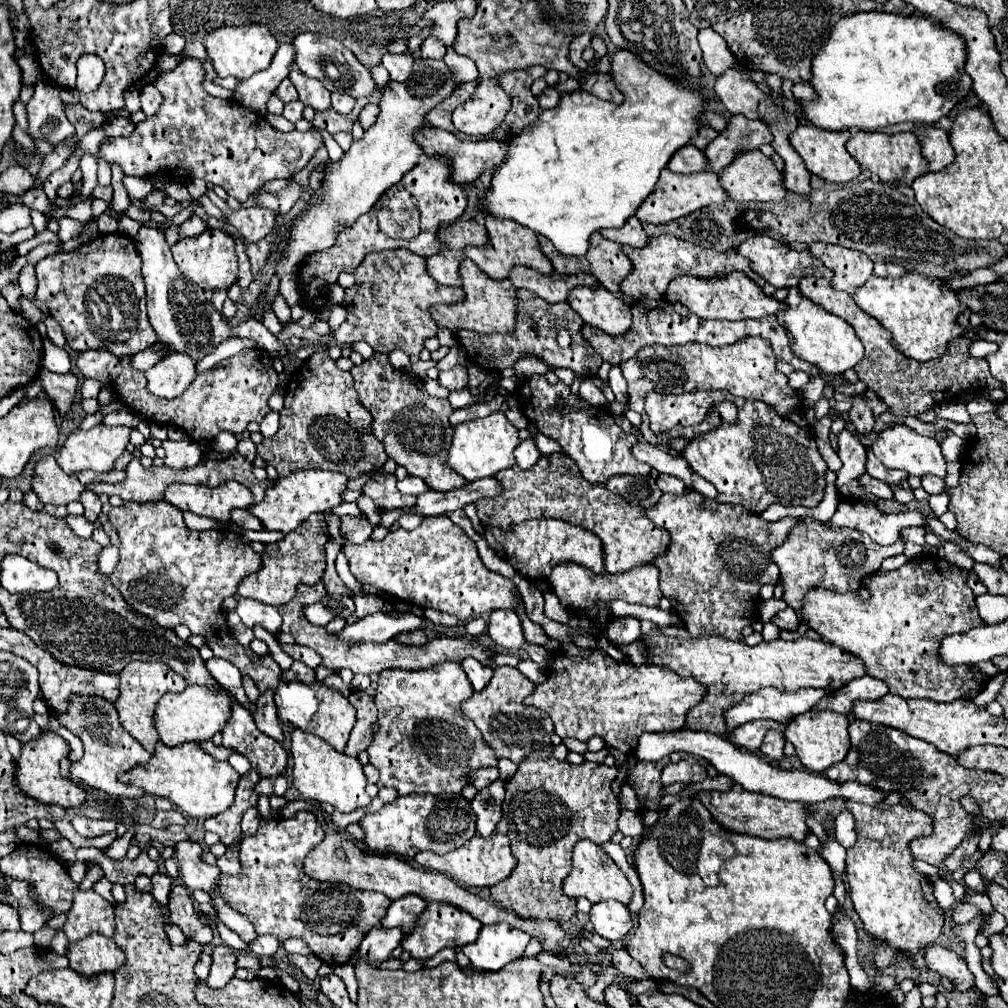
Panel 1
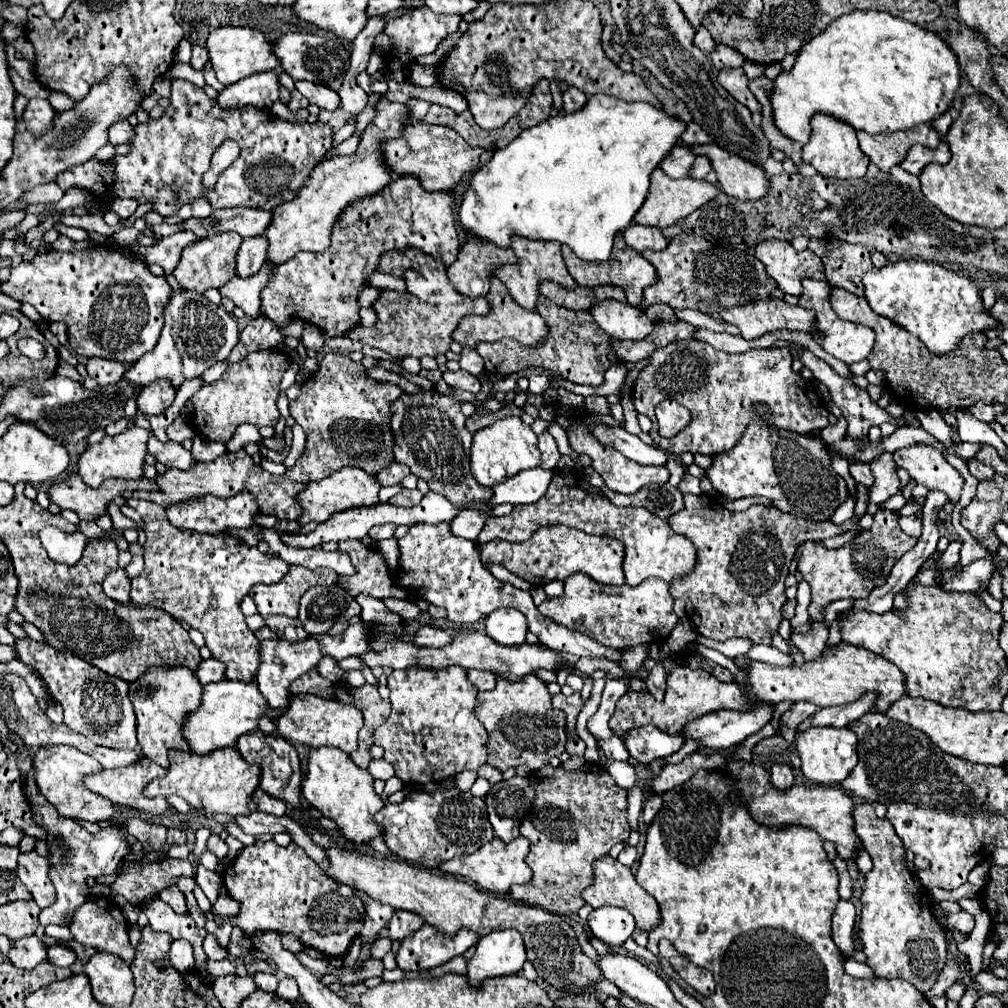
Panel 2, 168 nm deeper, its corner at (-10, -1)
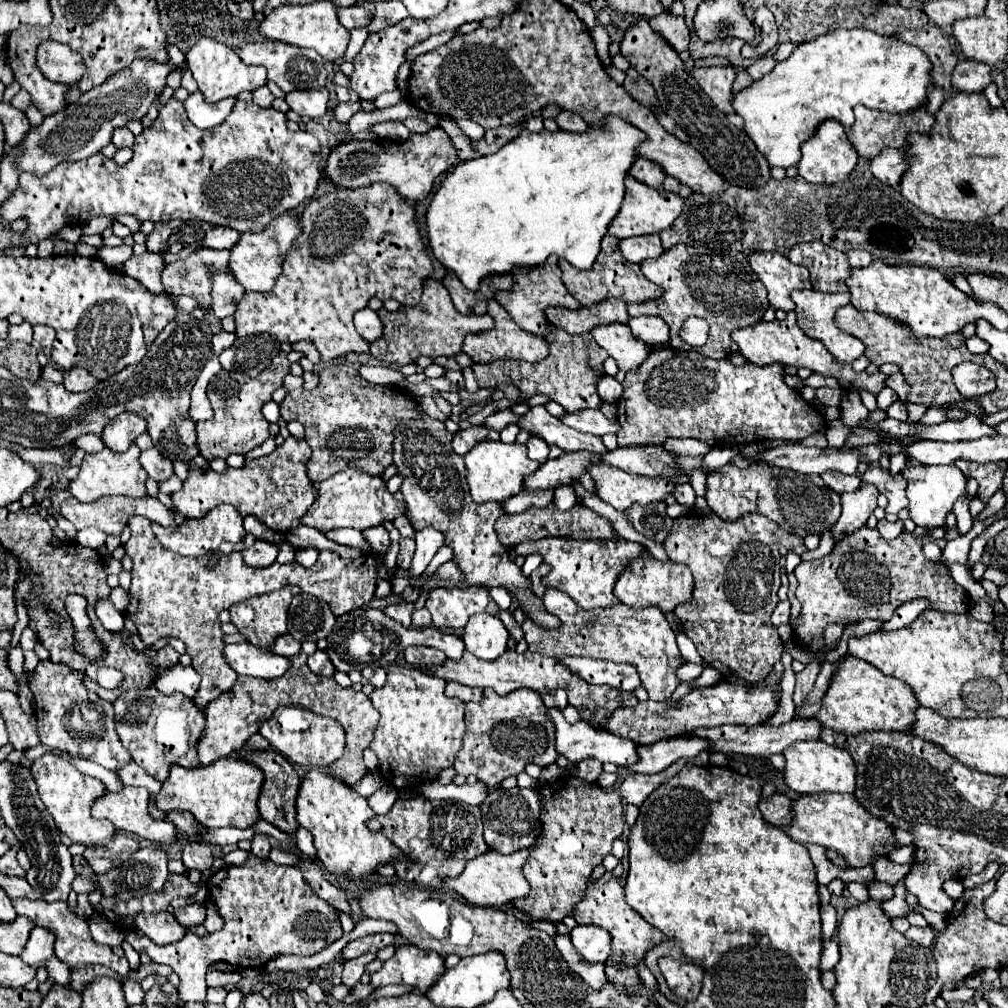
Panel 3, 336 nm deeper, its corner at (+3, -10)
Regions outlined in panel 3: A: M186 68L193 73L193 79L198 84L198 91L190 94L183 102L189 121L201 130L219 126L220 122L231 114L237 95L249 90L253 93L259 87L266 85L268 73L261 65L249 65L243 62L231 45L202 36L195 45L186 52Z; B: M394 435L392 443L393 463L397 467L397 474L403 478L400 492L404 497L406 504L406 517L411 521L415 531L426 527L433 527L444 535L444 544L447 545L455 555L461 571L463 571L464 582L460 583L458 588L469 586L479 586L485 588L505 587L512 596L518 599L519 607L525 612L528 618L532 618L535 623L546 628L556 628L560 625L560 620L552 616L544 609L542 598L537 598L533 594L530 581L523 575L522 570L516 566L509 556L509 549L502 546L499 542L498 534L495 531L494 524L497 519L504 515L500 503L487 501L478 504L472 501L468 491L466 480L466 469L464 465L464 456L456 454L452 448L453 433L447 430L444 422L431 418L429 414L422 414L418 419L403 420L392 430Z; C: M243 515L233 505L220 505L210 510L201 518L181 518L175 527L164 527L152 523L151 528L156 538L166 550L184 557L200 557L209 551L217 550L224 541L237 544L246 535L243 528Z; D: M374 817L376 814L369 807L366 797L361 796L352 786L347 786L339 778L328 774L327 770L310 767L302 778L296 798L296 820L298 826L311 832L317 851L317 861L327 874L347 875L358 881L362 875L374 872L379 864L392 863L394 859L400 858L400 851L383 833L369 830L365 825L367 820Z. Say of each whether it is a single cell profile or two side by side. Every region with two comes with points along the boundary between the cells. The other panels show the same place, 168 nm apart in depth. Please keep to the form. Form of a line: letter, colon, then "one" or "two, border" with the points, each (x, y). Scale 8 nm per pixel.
A: two, border (198, 91), (209, 102), (216, 101), (222, 97), (235, 97)
B: one
C: one
D: one

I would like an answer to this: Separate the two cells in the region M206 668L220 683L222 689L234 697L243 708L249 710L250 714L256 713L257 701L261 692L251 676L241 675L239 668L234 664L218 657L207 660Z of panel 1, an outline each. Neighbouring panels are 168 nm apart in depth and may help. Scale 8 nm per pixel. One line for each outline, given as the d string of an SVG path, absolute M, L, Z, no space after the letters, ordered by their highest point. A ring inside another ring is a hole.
M213 657L206 662L207 671L214 679L220 683L222 689L227 691L231 697L234 697L243 708L250 711L250 714L256 713L257 702L250 701L243 688L241 673L239 668L234 664L223 660L222 658Z
M241 675L241 680L243 682L243 688L246 695L248 695L248 699L250 701L257 702L261 692L259 692L258 686L254 683L254 679L251 676Z

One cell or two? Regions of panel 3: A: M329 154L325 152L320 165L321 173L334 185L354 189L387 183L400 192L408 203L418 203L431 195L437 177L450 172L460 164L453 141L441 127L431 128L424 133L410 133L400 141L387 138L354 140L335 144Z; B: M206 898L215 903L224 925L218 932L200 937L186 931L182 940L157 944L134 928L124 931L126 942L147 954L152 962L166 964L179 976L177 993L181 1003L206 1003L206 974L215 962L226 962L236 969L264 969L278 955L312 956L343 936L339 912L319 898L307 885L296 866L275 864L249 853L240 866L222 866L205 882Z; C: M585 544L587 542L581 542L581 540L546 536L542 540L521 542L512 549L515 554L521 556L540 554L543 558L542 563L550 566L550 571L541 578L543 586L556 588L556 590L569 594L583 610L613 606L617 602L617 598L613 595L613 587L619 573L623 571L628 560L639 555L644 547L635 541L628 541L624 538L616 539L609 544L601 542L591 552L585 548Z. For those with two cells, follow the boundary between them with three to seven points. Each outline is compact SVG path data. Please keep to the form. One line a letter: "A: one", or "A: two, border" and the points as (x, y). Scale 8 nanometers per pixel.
A: one
B: one
C: one

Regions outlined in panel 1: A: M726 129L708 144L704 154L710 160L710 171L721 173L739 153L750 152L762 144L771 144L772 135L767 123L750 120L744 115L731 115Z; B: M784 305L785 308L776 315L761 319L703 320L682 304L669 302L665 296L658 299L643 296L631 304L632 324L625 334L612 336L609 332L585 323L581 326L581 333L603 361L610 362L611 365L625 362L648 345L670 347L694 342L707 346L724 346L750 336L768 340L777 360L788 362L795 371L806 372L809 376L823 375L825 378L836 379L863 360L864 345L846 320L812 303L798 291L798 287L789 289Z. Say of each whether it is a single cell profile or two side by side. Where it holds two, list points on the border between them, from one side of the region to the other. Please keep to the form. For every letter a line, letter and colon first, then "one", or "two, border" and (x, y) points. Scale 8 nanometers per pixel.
A: one
B: two, border (775, 315), (776, 320), (785, 330), (790, 350), (797, 357), (811, 363), (820, 374)

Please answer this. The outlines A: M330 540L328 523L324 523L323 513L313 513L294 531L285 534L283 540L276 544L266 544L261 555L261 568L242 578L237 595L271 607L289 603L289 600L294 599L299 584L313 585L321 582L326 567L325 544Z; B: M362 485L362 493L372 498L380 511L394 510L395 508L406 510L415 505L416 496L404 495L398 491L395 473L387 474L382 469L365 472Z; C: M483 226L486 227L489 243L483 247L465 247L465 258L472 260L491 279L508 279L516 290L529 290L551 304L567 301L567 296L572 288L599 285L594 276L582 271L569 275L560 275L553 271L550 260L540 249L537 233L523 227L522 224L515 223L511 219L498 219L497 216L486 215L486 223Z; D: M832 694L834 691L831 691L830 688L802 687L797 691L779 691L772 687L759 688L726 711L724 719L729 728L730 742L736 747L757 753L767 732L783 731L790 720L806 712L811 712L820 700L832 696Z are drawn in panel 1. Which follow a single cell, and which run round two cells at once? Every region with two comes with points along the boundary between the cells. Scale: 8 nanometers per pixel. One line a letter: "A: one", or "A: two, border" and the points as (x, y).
A: one
B: one
C: two, border (552, 271), (542, 273), (532, 267), (516, 264), (509, 271), (506, 276), (507, 278)
D: two, border (785, 725), (775, 720), (758, 718), (741, 723), (729, 732)

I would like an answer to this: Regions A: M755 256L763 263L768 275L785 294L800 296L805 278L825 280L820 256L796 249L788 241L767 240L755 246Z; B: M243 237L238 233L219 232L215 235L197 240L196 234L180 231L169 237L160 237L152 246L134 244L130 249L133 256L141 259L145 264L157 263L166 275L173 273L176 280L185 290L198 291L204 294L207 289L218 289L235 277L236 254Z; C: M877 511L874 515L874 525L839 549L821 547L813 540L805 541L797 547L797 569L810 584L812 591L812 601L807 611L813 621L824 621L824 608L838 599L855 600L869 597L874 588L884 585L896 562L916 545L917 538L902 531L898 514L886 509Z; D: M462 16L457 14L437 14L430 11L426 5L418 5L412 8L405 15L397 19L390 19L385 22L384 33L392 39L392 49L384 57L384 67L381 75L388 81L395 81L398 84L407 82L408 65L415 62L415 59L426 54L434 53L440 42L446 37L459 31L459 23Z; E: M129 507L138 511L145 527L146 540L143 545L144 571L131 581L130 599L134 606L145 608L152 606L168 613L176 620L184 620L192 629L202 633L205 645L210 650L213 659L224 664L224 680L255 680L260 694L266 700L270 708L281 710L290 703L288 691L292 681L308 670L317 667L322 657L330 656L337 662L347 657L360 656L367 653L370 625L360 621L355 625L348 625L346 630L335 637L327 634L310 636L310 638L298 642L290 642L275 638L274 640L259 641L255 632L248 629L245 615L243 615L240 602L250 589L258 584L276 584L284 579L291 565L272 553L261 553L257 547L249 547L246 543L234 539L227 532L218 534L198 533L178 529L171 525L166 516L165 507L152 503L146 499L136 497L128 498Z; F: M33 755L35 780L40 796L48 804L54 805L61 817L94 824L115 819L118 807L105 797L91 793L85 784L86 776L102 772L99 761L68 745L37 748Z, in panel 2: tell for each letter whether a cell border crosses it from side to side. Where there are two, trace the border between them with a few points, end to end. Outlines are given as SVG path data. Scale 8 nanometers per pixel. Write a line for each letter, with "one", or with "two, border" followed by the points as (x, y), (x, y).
A: one
B: two, border (196, 241), (188, 244), (181, 251), (173, 272)
C: one
D: one
E: two, border (260, 641), (258, 643), (259, 662), (255, 679)
F: one

